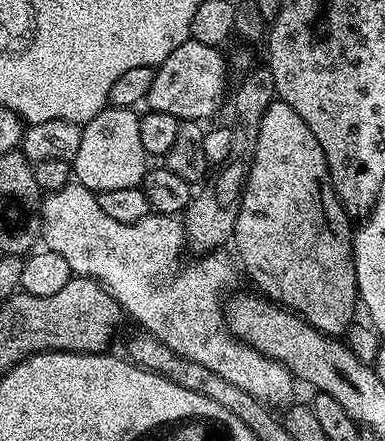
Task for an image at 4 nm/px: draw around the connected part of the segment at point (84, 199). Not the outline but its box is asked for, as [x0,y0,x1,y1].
[39,183,297,407]

